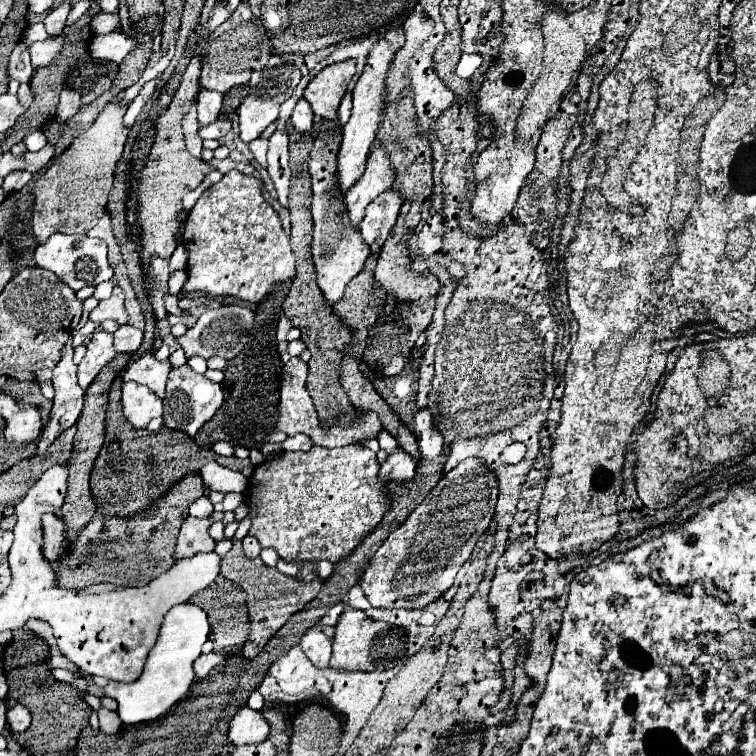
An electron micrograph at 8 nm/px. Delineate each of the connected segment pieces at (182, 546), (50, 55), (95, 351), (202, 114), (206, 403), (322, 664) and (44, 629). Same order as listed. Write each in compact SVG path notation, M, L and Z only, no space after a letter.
M188 516L182 522L178 542L176 542L176 554L174 554L176 560L192 558L200 552L212 552L214 550L216 542L208 536L208 526L210 526L208 518Z
M48 36L44 42L34 42L30 44L30 56L32 56L32 66L48 66L56 54L62 50L64 38L62 36Z
M96 330L86 346L86 356L78 364L78 384L82 388L88 388L90 382L96 378L96 374L112 362L116 356L116 350L112 346L112 334Z
M202 88L196 98L196 106L198 106L200 126L208 126L208 124L216 122L216 118L218 118L218 112L222 108L222 94Z
M188 364L172 368L168 376L168 384L166 384L166 396L164 396L164 426L182 430L194 436L200 430L200 426L214 416L222 400L224 396L222 396L220 384L206 380L202 374L196 374Z
M312 626L310 630L306 630L306 632L302 634L298 646L300 646L302 652L312 660L314 666L318 666L318 668L326 668L326 666L328 666L330 652L332 652L332 650L330 650L332 642L330 642L330 638L326 638L326 636L322 634L322 630L320 630L318 626Z
M28 620L26 622L26 630L42 636L46 642L52 642L54 640L54 634L52 634L52 628L46 620Z

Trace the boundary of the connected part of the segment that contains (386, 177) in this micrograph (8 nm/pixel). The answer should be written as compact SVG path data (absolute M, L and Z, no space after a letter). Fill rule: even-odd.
M378 146L370 154L362 178L344 196L348 218L354 228L362 222L366 206L372 204L384 190L388 190L392 180L394 180L394 170L390 168L390 160L386 160L386 152L382 152L382 148Z

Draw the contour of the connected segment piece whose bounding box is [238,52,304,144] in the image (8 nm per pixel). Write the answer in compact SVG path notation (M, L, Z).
M274 54L270 56L268 64L254 72L252 78L250 78L250 84L248 84L248 96L242 100L240 108L238 108L238 130L240 130L240 138L242 142L252 142L256 140L264 128L268 128L276 118L278 118L278 108L284 100L288 100L296 88L296 84L300 82L302 74L300 74L300 66L304 64L302 60L302 54Z

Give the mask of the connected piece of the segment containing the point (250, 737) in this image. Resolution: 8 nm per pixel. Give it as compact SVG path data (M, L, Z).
M240 706L230 720L228 740L234 746L244 746L244 744L264 742L266 738L268 738L268 724L262 718L262 714L250 710L248 706Z

